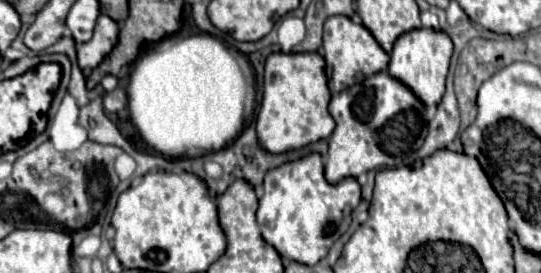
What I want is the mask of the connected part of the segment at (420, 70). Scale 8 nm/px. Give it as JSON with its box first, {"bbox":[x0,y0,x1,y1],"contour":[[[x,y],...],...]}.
{"bbox":[389,30,453,106],"contour":[[[411,30],[397,38],[391,62],[389,62],[389,74],[405,84],[425,106],[437,106],[445,94],[445,78],[449,72],[449,60],[453,54],[453,42],[447,34],[437,30]]]}

